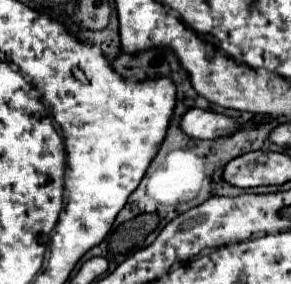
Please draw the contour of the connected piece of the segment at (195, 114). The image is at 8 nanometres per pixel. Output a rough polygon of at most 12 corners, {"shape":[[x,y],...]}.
{"shape":[[190,108],[180,128],[190,138],[216,140],[236,122],[222,114]]}

